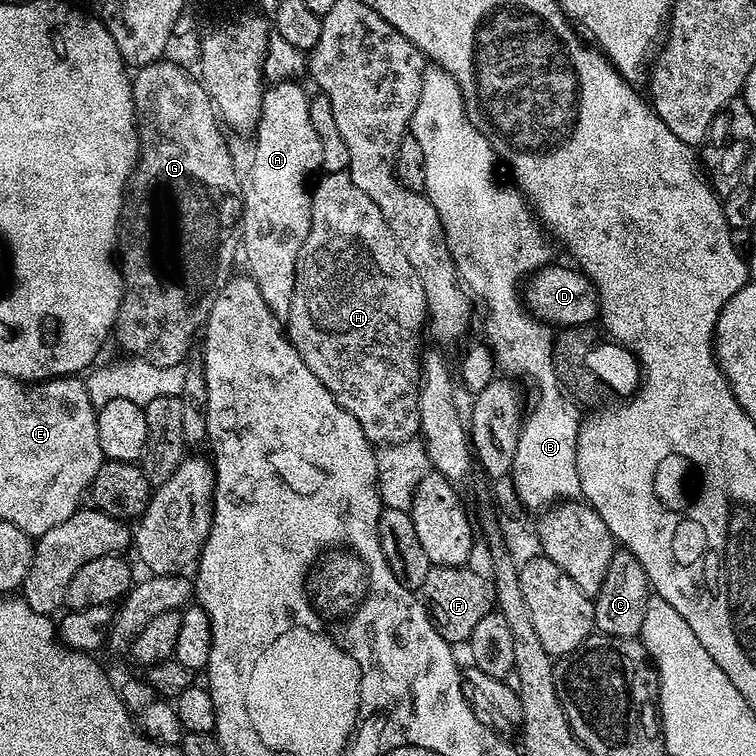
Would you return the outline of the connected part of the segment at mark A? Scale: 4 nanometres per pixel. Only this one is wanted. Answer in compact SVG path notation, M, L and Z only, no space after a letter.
M283 80L280 84L265 87L260 107L260 120L256 124L254 133L256 145L252 148L252 161L248 164L248 173L243 173L242 176L244 198L242 260L248 263L247 275L258 286L258 294L262 294L262 302L266 302L266 306L277 318L287 317L290 310L290 298L294 296L298 254L302 242L306 242L306 234L310 234L313 194L310 185L321 171L322 162L322 142L318 142L318 133L314 131L314 126L310 122L308 105L310 96L298 85L299 83L291 80Z

